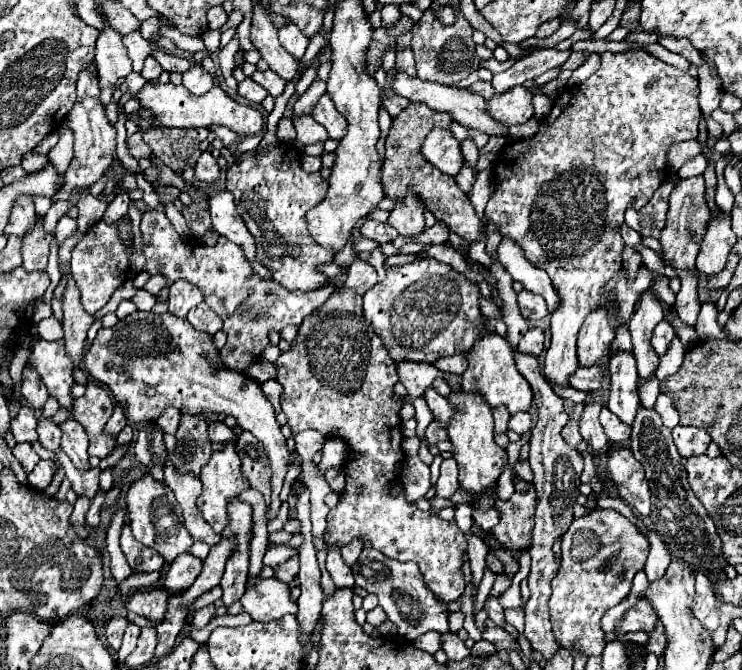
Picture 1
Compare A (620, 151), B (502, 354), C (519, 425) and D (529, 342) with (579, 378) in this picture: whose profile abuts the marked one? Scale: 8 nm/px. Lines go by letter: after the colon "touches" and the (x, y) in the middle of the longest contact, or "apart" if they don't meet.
A: touches (571, 375)
B: apart
C: apart
D: apart

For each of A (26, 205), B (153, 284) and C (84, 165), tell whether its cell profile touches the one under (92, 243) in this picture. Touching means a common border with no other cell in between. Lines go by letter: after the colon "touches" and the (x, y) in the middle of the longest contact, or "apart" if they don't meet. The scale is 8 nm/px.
A: apart
B: apart
C: apart

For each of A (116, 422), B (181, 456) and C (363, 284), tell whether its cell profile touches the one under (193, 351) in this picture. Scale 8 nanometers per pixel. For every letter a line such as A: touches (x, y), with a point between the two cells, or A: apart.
A: touches (123, 410)
B: touches (190, 411)
C: apart

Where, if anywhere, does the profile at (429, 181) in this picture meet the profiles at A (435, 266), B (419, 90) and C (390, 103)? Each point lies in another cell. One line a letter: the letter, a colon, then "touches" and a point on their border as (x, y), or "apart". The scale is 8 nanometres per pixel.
A: apart
B: touches (433, 108)
C: touches (402, 110)

